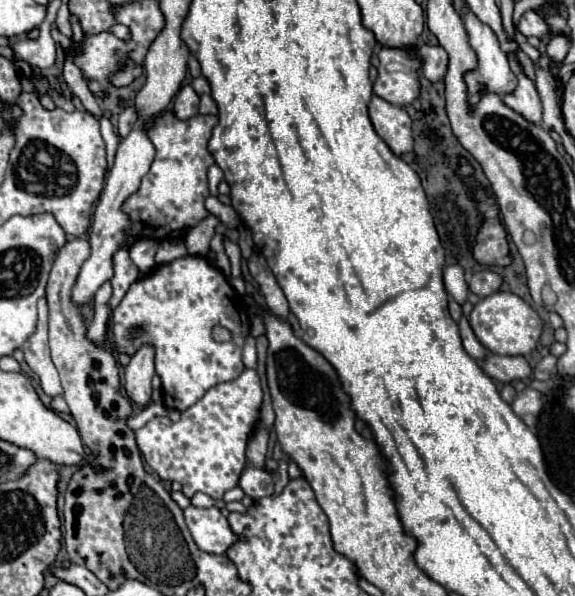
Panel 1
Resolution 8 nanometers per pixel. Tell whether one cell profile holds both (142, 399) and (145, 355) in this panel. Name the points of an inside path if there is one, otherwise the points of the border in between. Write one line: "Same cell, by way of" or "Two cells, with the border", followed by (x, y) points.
Same cell, by way of (140, 377)

